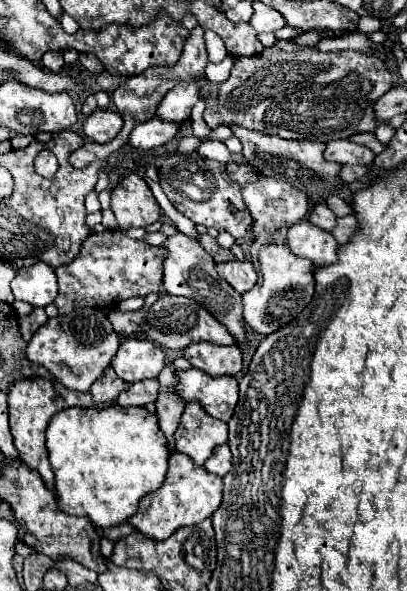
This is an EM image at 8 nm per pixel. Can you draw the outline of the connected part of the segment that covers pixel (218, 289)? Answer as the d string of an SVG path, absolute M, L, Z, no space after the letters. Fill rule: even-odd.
M177 233L169 237L163 247L169 251L167 259L163 261L163 285L169 295L183 295L189 299L195 299L201 307L205 307L217 321L221 321L229 333L233 333L237 347L245 347L249 343L247 339L247 327L245 321L241 321L241 293L233 291L225 279L217 275L213 257L191 237Z

